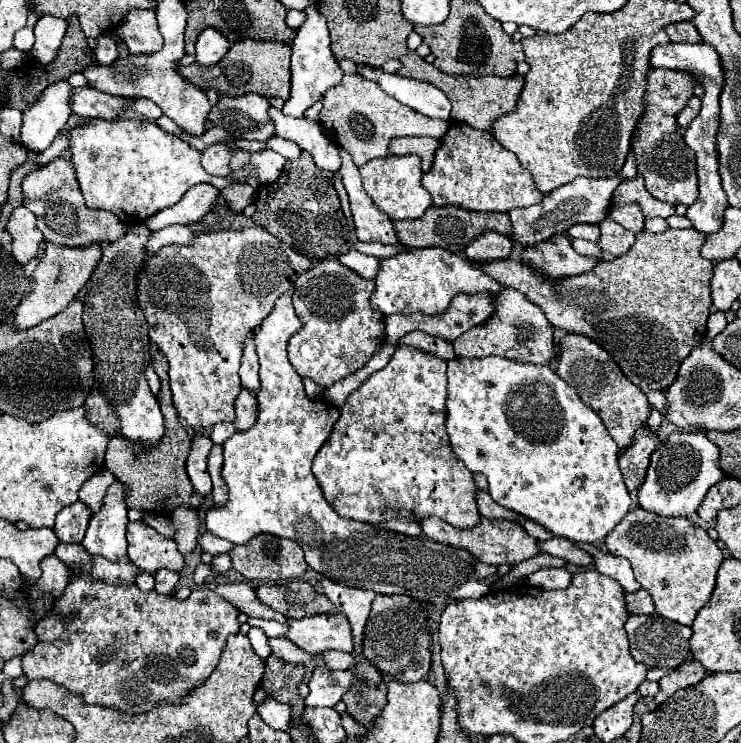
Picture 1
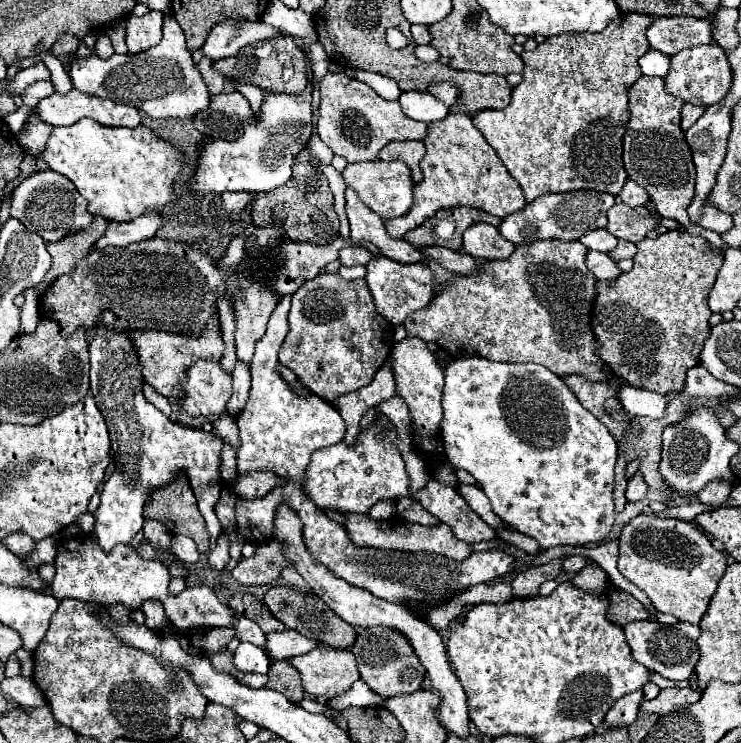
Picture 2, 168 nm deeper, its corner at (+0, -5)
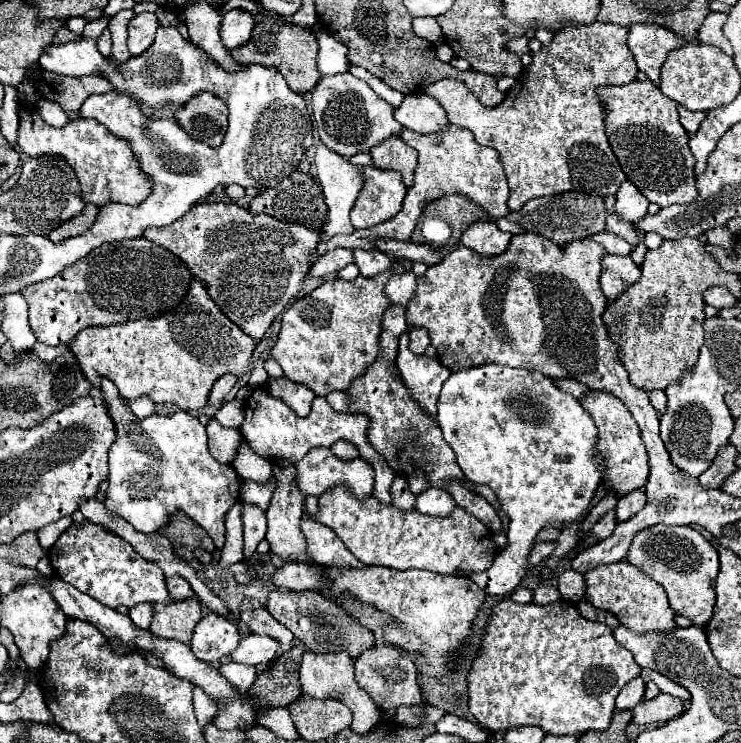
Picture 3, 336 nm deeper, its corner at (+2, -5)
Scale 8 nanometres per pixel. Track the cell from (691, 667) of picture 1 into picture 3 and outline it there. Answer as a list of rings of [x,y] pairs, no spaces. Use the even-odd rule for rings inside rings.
[[[660,694],[652,700],[642,700],[642,704],[638,704],[632,714],[632,722],[640,724],[640,726],[648,726],[648,724],[664,724],[672,718],[678,718],[684,712],[684,702],[668,696],[668,694]]]

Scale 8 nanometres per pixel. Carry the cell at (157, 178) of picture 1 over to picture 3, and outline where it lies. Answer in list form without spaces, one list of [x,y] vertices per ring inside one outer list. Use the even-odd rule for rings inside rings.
[[[22,104],[20,106],[18,146],[28,156],[54,154],[54,156],[62,156],[68,164],[72,164],[72,168],[76,170],[76,176],[80,180],[82,198],[86,204],[104,206],[108,202],[120,202],[120,204],[136,206],[144,198],[148,198],[148,194],[152,190],[150,178],[144,176],[138,160],[130,152],[130,144],[126,144],[126,140],[112,136],[96,120],[74,120],[62,128],[52,128],[38,116],[38,112],[34,108],[30,110],[30,104]]]

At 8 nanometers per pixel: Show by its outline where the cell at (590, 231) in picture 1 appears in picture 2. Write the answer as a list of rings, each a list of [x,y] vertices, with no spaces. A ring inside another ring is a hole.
[[[592,230],[586,236],[582,236],[580,242],[588,250],[598,250],[598,252],[610,252],[616,246],[616,238],[608,230]]]

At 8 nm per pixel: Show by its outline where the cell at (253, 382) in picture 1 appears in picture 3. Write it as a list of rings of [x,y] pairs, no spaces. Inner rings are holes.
[[[198,202],[174,224],[164,228],[148,228],[144,238],[174,252],[174,256],[190,268],[190,274],[204,282],[208,296],[218,304],[218,308],[248,336],[262,340],[276,316],[282,314],[282,310],[286,310],[286,306],[304,288],[304,278],[310,270],[310,256],[320,242],[320,234],[322,232],[318,228],[286,224],[268,214],[252,214],[234,202]]]

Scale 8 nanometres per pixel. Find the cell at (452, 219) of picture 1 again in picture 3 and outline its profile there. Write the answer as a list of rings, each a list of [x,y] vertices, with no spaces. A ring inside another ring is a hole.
[[[448,194],[426,204],[411,241],[433,248],[450,248],[456,246],[462,232],[478,220],[488,220],[488,212],[462,194]]]

